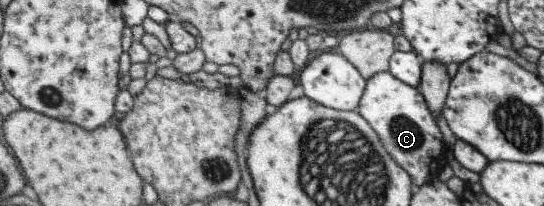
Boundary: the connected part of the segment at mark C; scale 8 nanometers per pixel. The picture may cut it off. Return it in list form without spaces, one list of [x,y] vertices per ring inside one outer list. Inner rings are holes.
[[[388,70],[366,79],[355,112],[376,132],[389,158],[409,175],[413,189],[428,183],[447,164],[444,141],[421,91],[398,81]]]

